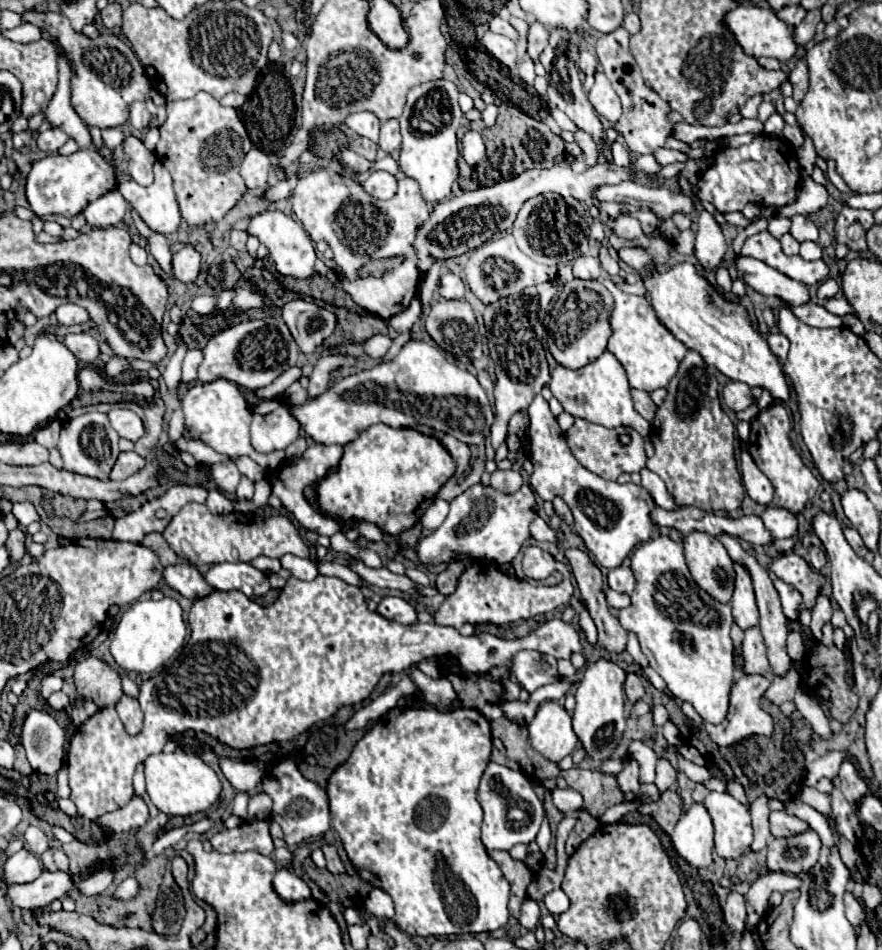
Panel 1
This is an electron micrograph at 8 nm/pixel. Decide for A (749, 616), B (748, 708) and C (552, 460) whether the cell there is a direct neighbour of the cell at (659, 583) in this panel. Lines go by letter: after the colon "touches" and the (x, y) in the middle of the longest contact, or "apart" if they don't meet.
A: touches (731, 612)
B: touches (727, 709)
C: touches (641, 544)

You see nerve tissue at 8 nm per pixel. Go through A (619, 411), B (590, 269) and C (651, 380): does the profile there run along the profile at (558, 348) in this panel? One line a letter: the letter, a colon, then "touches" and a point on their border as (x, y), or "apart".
A: touches (581, 366)
B: touches (587, 279)
C: touches (610, 320)

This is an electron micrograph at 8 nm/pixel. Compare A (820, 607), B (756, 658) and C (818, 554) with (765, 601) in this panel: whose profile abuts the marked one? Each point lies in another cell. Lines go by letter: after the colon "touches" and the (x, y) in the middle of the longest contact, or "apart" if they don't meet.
A: apart
B: touches (765, 650)
C: apart

